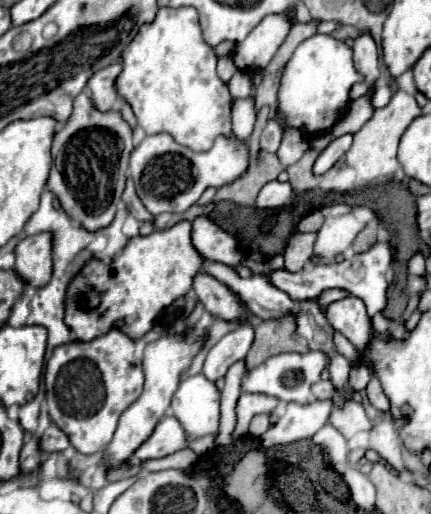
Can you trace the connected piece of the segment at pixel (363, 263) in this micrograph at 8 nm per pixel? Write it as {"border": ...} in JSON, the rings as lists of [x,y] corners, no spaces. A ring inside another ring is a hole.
{"border":[[[377,242],[369,252],[363,254],[355,254],[349,260],[343,262],[331,262],[331,264],[317,264],[317,266],[309,266],[309,270],[299,270],[295,274],[287,272],[287,270],[271,270],[269,262],[263,254],[259,252],[249,252],[243,256],[243,266],[247,266],[253,274],[255,272],[267,272],[267,276],[271,276],[271,284],[275,284],[275,288],[287,292],[291,298],[295,300],[305,300],[305,298],[319,298],[325,290],[331,288],[343,288],[347,292],[351,292],[353,296],[361,298],[367,306],[367,314],[373,318],[377,312],[383,312],[385,308],[385,292],[387,292],[387,274],[391,270],[391,250],[385,242]]]}

